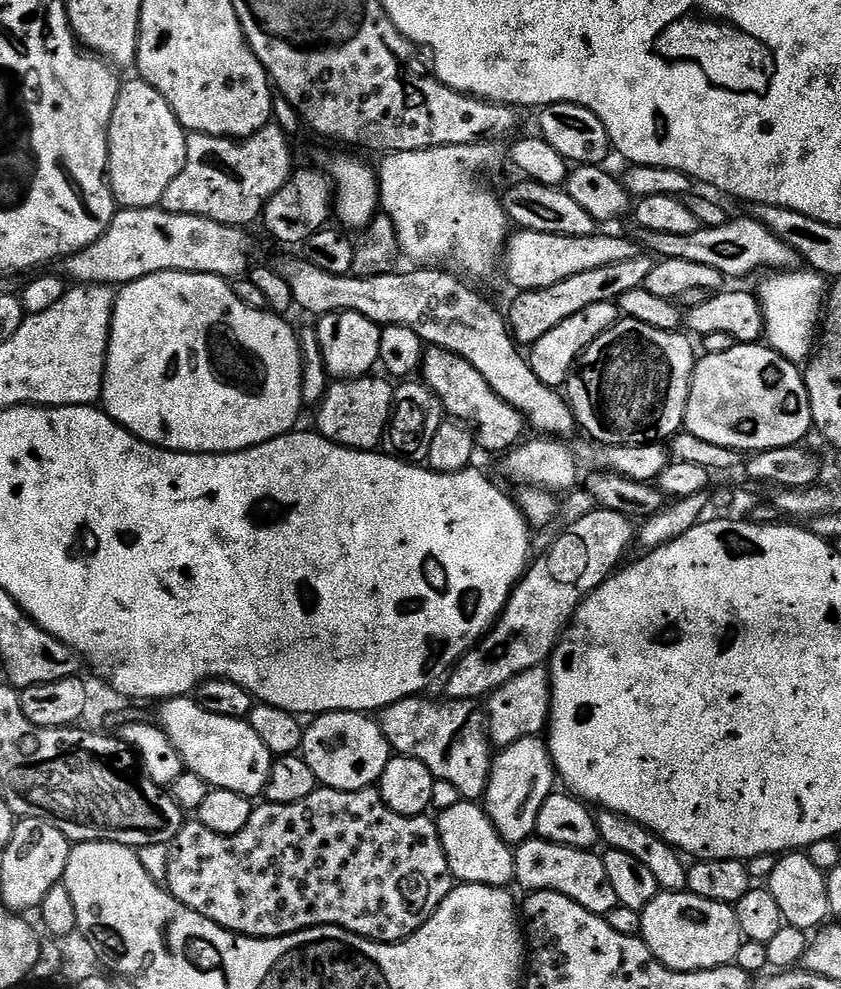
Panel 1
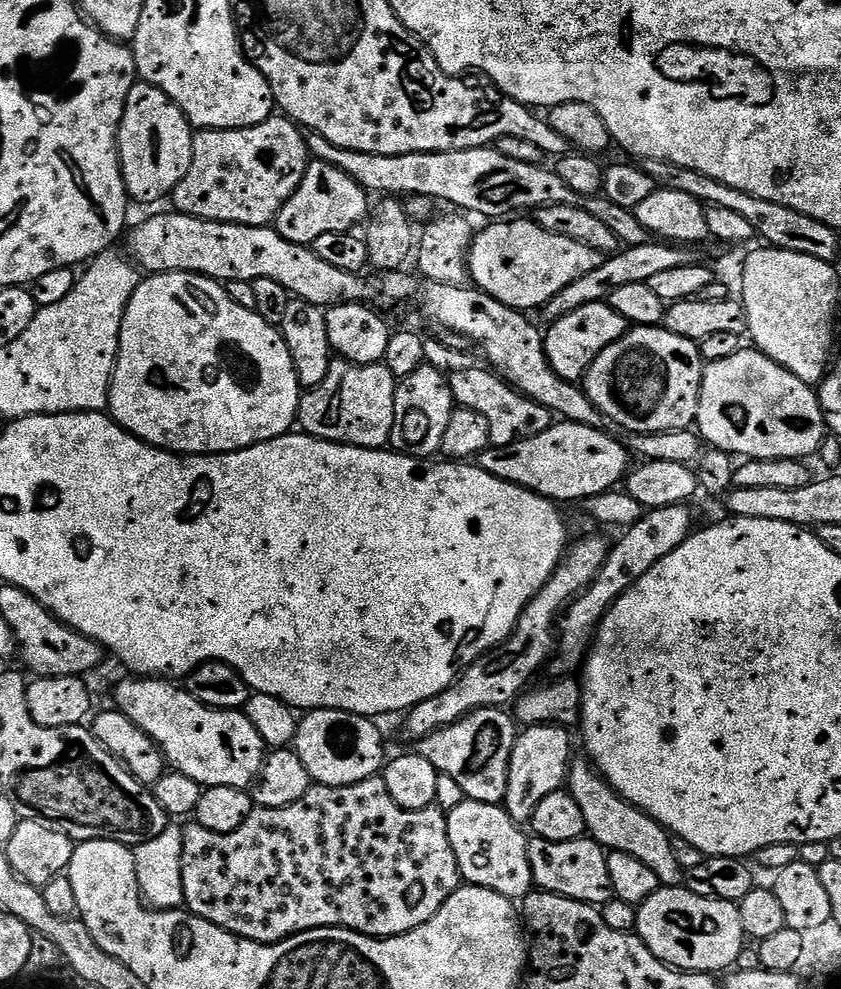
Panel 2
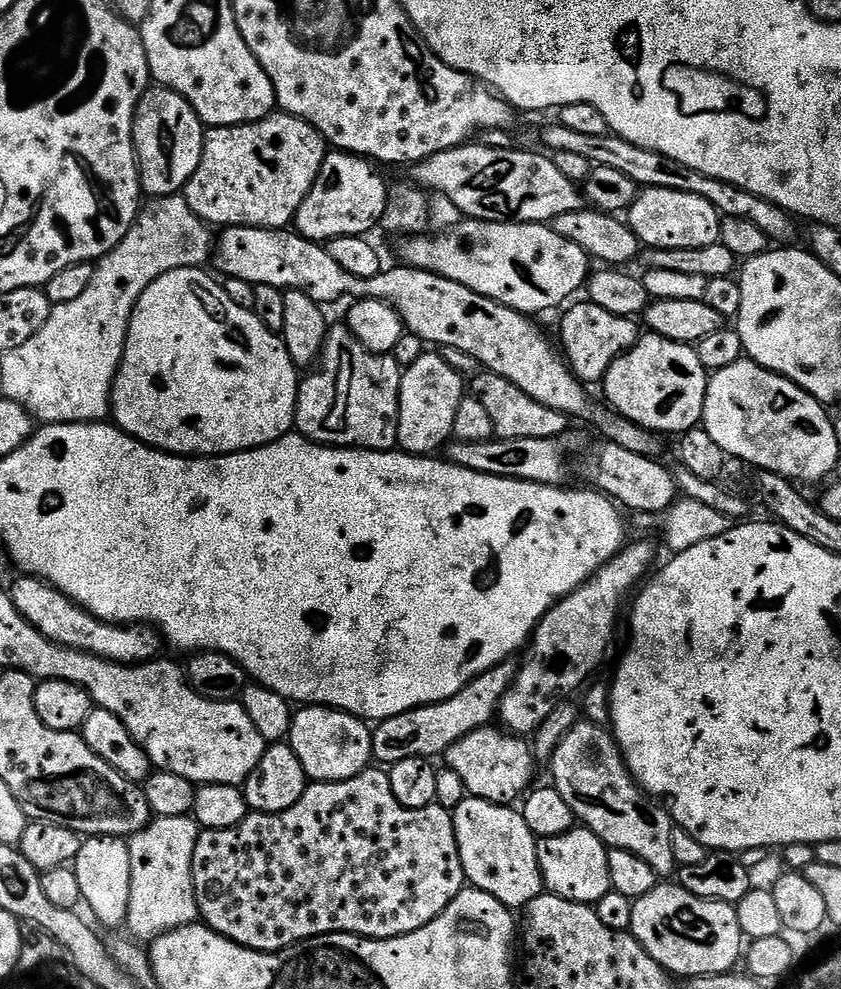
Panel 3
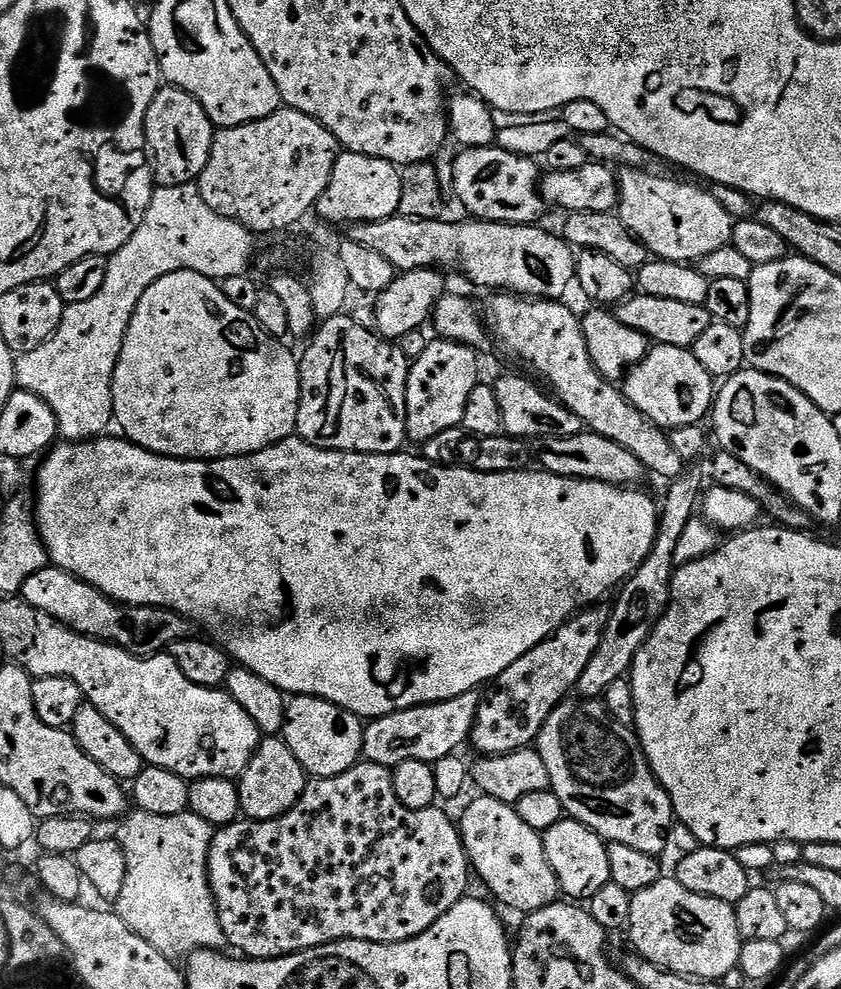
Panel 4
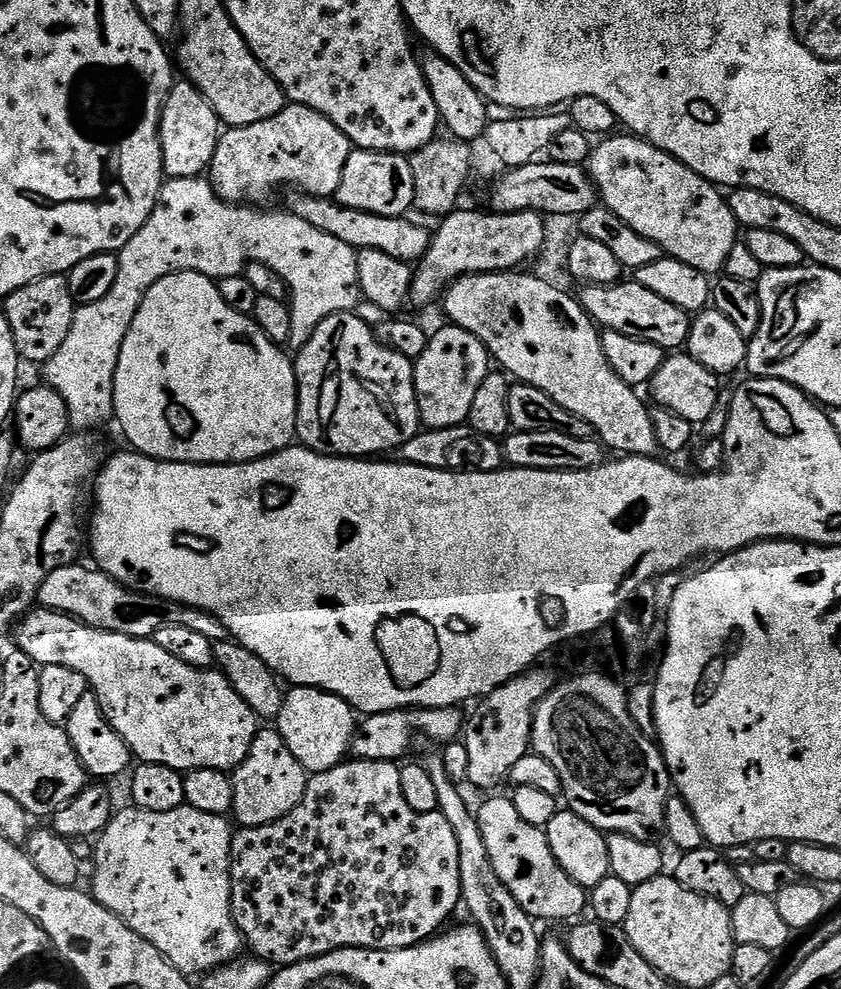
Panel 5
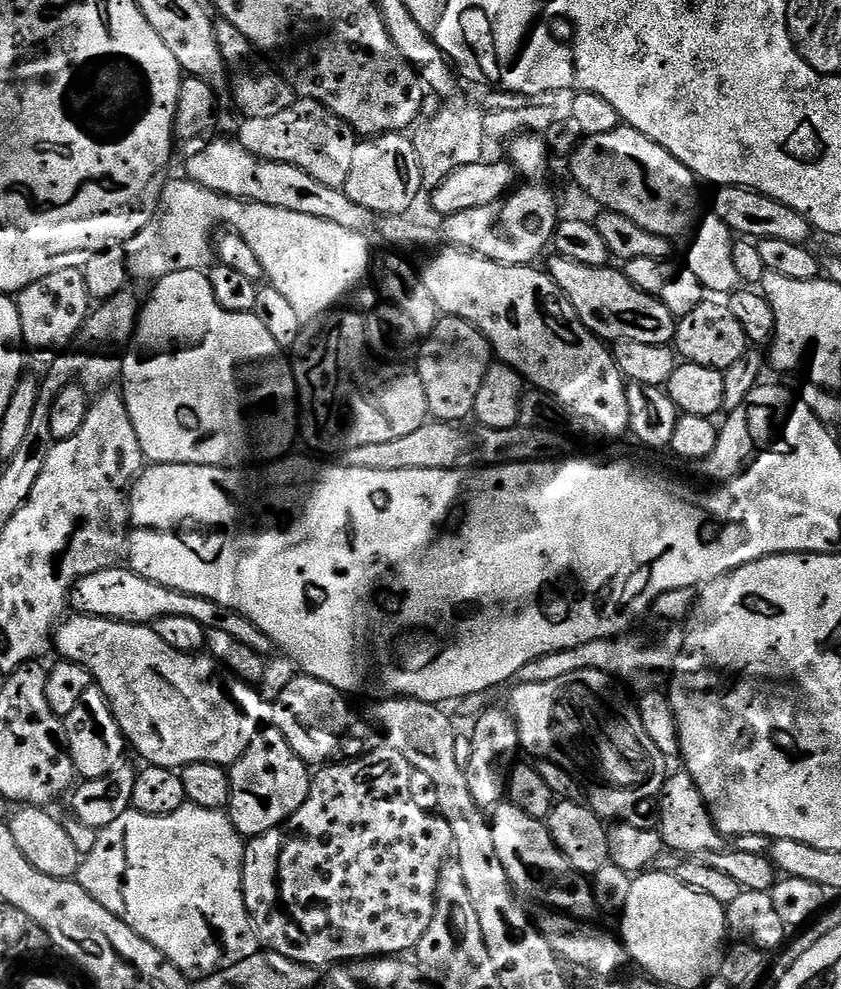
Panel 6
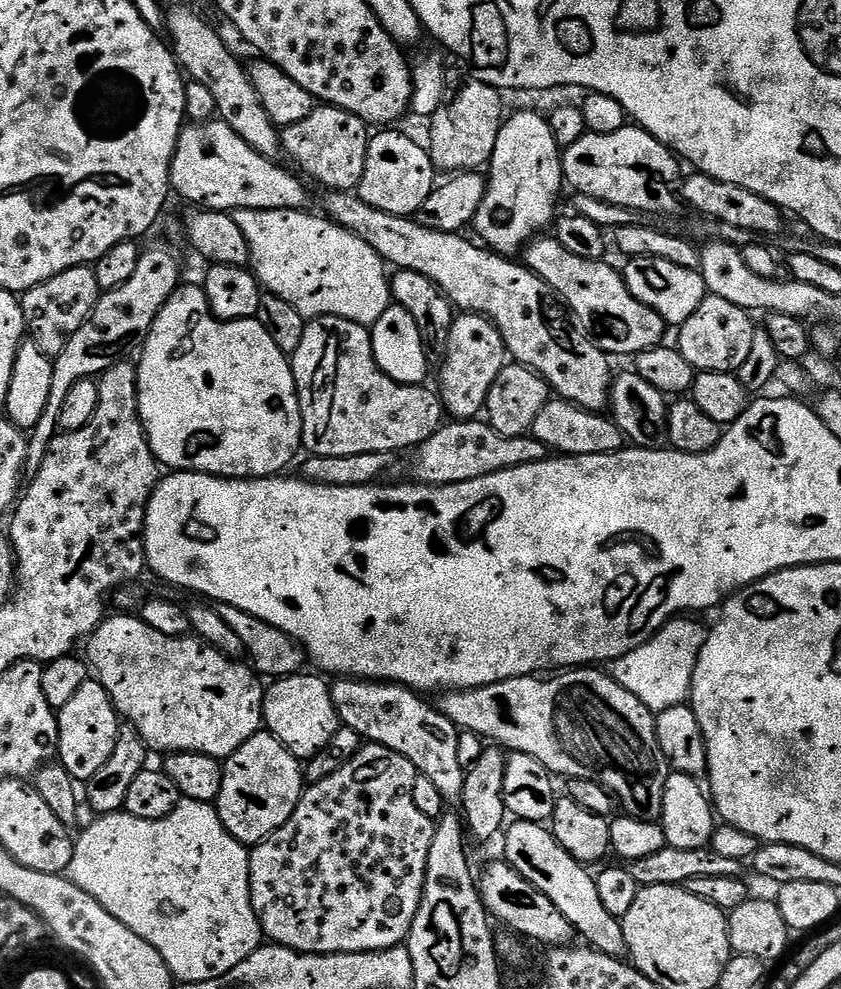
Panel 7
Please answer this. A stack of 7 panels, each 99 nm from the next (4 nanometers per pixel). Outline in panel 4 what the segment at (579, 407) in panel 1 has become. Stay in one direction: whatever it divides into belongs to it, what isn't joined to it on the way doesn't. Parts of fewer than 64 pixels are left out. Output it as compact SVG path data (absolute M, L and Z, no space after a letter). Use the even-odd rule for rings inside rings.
M678 346L649 347L646 358L624 377L622 391L647 420L665 430L700 424L703 416L714 408L714 377L702 367L698 358L694 358L692 351Z

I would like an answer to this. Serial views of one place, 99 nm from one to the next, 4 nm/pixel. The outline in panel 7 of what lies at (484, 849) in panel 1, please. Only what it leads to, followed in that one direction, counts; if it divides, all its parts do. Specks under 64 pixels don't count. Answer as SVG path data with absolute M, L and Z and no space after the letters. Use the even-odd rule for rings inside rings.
M516 820L507 825L503 833L503 859L507 860L530 886L542 890L573 926L577 933L585 936L587 943L597 948L602 954L623 957L628 951L624 925L615 916L606 911L598 895L595 875L585 865L579 864L560 843L552 837L551 831L544 824L535 824L525 820Z

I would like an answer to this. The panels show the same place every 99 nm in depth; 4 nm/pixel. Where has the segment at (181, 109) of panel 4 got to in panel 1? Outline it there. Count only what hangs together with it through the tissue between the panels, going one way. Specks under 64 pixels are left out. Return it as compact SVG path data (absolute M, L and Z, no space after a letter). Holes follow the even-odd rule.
M125 79L108 127L108 187L121 209L155 208L182 166L186 166L188 133L178 122L170 102L146 81Z

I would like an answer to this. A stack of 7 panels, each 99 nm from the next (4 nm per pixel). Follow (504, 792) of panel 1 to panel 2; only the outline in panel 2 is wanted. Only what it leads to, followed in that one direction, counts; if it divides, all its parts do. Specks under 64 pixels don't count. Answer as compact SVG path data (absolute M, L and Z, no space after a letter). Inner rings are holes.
M534 724L525 727L517 735L510 756L510 774L502 805L517 824L527 825L538 808L538 802L542 802L546 794L554 794L565 787L570 761L573 759L572 740L568 732L567 727L556 724Z

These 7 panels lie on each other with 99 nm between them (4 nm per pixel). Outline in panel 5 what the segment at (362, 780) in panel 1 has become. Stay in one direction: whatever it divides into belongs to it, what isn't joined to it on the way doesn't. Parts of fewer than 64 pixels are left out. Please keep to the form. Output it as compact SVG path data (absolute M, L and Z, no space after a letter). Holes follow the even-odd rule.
M292 686L285 691L282 710L274 721L274 727L282 734L286 746L290 746L290 754L302 762L304 771L315 774L345 763L357 723L357 713L342 698L317 688Z

